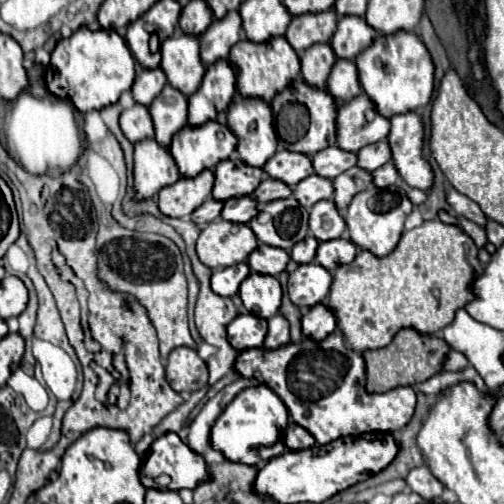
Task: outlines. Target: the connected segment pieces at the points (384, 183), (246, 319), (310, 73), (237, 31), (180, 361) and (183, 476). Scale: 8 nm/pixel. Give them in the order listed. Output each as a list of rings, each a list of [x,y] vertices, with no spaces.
[[[387,162],[387,164],[385,164],[385,166],[381,166],[379,170],[373,170],[373,172],[371,172],[371,176],[373,176],[373,184],[375,184],[377,188],[393,186],[393,184],[397,182],[397,178],[399,178],[397,168],[393,166],[393,162]]]
[[[239,314],[227,326],[227,340],[239,352],[249,348],[261,348],[265,334],[267,334],[267,320],[255,318],[253,314]]]
[[[315,44],[299,54],[301,58],[301,74],[309,86],[323,88],[327,82],[327,74],[335,64],[335,54],[329,44]]]
[[[237,10],[221,20],[213,20],[213,24],[199,36],[203,64],[215,64],[217,60],[225,60],[231,46],[241,40],[241,30],[241,18]]]
[[[175,348],[167,358],[165,372],[175,392],[195,392],[207,386],[207,364],[193,348]]]
[[[167,432],[163,436],[159,436],[151,448],[147,450],[147,454],[143,456],[143,464],[141,464],[141,482],[145,488],[159,488],[159,484],[155,482],[157,476],[161,474],[167,474],[171,476],[171,484],[167,486],[169,490],[181,490],[181,488],[187,488],[187,490],[195,490],[195,486],[203,484],[203,482],[209,482],[211,480],[211,472],[207,468],[207,462],[201,454],[193,452],[175,432]]]

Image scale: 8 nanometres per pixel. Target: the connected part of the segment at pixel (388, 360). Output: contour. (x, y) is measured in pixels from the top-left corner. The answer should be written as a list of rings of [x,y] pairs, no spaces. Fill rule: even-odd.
[[[411,328],[401,330],[389,346],[363,352],[365,376],[367,376],[365,388],[371,394],[373,392],[383,394],[383,392],[393,390],[397,386],[415,386],[419,382],[425,382],[427,378],[435,376],[441,370],[441,364],[443,364],[447,350],[449,350],[449,346],[441,338],[423,336],[423,334],[417,334]]]

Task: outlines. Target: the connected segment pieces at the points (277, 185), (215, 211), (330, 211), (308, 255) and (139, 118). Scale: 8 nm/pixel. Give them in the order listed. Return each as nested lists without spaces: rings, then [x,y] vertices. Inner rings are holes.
[[[263,178],[263,182],[257,186],[257,190],[251,194],[257,202],[271,202],[271,200],[281,200],[289,198],[293,192],[287,184],[273,180],[273,178]]]
[[[211,196],[191,214],[191,220],[197,224],[197,226],[201,226],[201,224],[209,224],[209,222],[213,222],[219,214],[221,214],[221,208],[223,208],[223,202],[217,202],[217,200],[213,200]]]
[[[331,200],[317,202],[309,212],[309,230],[319,242],[345,236],[345,220]]]
[[[313,236],[303,238],[303,242],[297,242],[291,250],[291,260],[297,264],[309,264],[315,258],[315,250],[317,250],[317,240]]]
[[[135,104],[133,108],[123,110],[121,112],[121,118],[119,118],[119,124],[121,124],[123,134],[127,136],[127,140],[131,144],[155,136],[153,134],[153,122],[151,122],[151,116],[149,116],[147,106]]]

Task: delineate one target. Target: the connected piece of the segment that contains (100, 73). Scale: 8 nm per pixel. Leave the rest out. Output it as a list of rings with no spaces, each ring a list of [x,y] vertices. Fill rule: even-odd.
[[[79,28],[71,38],[57,42],[51,52],[51,68],[53,80],[49,90],[57,98],[71,102],[81,114],[87,114],[89,110],[101,110],[115,104],[119,96],[133,86],[135,58],[115,30],[89,32],[87,28]]]

